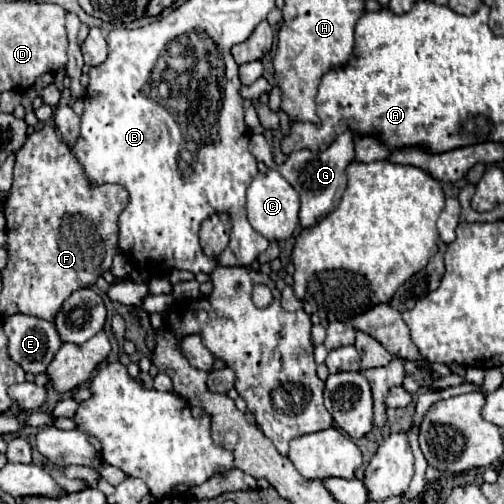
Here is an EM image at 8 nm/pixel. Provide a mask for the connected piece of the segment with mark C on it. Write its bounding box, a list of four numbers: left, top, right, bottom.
[248,170,300,240]

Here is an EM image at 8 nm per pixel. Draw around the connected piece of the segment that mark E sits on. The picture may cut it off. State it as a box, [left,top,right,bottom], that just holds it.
[4,314,62,374]

